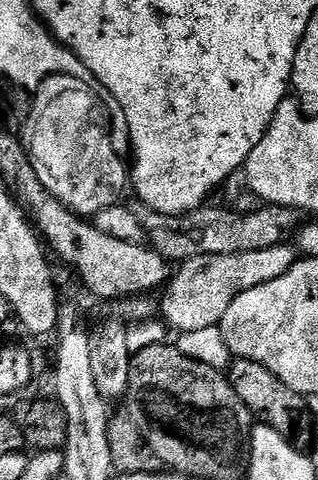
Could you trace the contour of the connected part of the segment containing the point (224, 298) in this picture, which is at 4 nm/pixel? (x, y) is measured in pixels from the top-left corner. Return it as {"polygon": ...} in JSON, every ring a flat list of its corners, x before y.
{"polygon":[[283,242,271,249,259,249,255,253,188,259,176,268,175,274,164,288,165,296,161,299,161,307,159,303,159,315,161,311,162,317,177,333,216,327,220,324,223,313,231,309,231,301,235,301,239,293,247,293,247,289,255,289,259,285,267,285,267,281,275,281,275,277,283,277,287,269,295,266,298,258,298,248]]}

